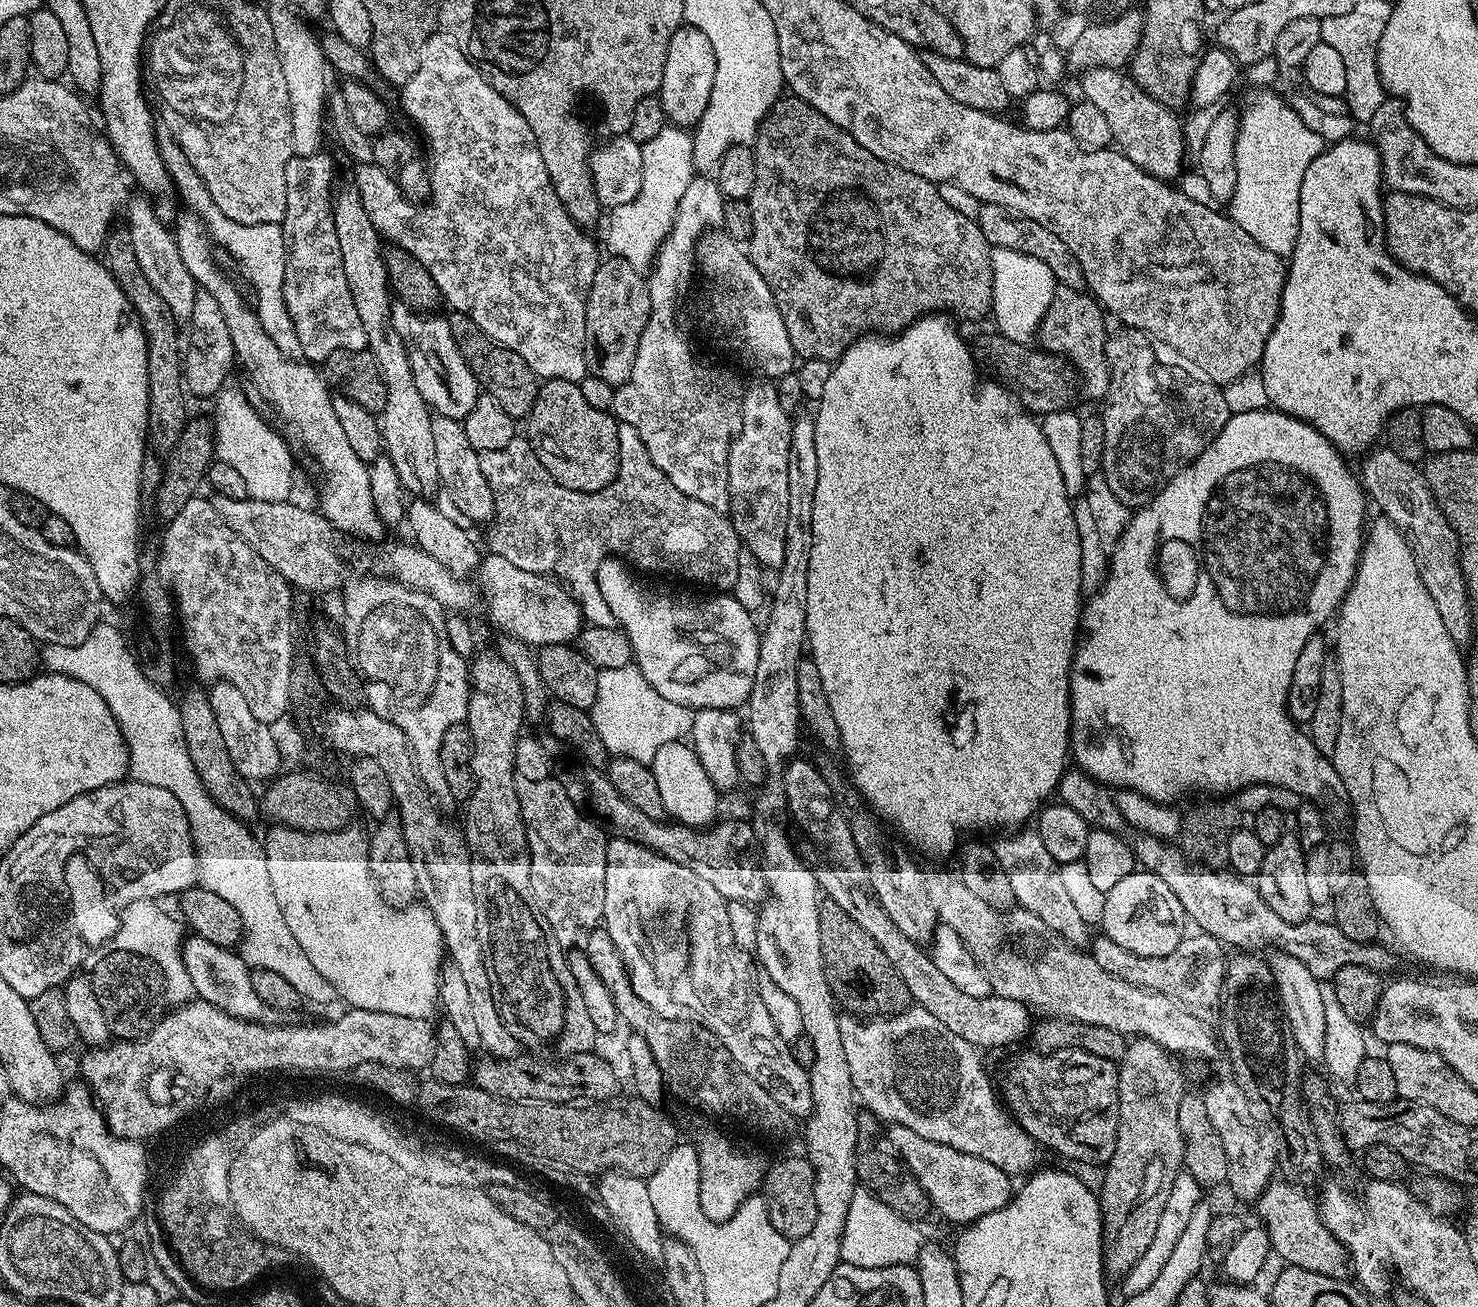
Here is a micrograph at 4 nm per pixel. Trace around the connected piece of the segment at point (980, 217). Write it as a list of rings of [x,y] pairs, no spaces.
[[[980,204],[974,217],[980,224],[982,234],[986,234],[989,244],[993,248],[1005,248],[1006,250],[1018,250],[1018,254],[1030,254],[1030,258],[1038,258],[1038,262],[1046,262],[1050,266],[1050,274],[1054,274],[1057,285],[1065,288],[1085,287],[1082,266],[1078,266],[1078,258],[1070,254],[1070,246],[1054,234],[1054,230],[1046,230],[1042,222],[1034,222],[1034,218],[1026,218],[1022,214],[1012,212],[1006,206],[997,204]]]

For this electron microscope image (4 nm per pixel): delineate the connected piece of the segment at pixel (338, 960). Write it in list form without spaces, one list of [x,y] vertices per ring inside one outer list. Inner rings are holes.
[[[279,826],[269,827],[268,837],[263,837],[262,843],[264,845],[264,857],[266,858],[266,867],[270,873],[270,887],[274,889],[274,898],[278,898],[278,906],[282,906],[282,918],[286,918],[286,926],[290,926],[290,934],[294,934],[294,938],[298,941],[298,946],[302,946],[302,954],[306,954],[306,958],[310,958],[310,963],[314,966],[314,970],[318,970],[318,974],[322,974],[322,978],[326,978],[326,982],[330,982],[330,986],[334,986],[337,997],[342,1001],[345,1000],[345,1005],[361,1008],[362,1010],[378,1010],[382,1014],[402,1014],[402,1018],[418,1018],[419,1020],[428,1020],[431,1017],[432,1011],[437,1011],[438,1001],[440,998],[440,970],[446,960],[446,953],[444,950],[444,939],[438,930],[438,922],[434,922],[434,914],[428,908],[425,908],[423,903],[413,902],[402,908],[391,908],[391,906],[384,901],[382,894],[378,890],[378,886],[372,877],[372,871],[368,865],[368,836],[365,833],[360,833],[358,829],[353,826],[345,826],[338,832],[295,832],[292,828],[282,828]]]

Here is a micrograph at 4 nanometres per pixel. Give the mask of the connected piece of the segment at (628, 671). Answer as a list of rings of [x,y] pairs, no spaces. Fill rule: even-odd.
[[[634,666],[598,671],[598,694],[594,698],[590,715],[602,742],[613,757],[625,756],[634,762],[651,765],[654,754],[666,742],[684,740],[692,730],[693,709],[662,698],[656,691],[645,685],[642,674]],[[624,688],[632,692],[624,700]],[[624,704],[628,707],[628,721],[624,724]]]

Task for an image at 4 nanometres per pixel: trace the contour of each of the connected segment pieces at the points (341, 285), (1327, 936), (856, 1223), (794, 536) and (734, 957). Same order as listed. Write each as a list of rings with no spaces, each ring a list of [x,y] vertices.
[[[321,150],[309,156],[293,155],[286,166],[286,214],[284,215],[284,246],[288,249],[284,271],[284,301],[294,322],[294,334],[298,334],[299,355],[308,362],[327,362],[330,354],[338,350],[365,351],[366,330],[362,330],[362,318],[356,316],[354,298],[350,298],[350,286],[346,286],[346,274],[342,270],[342,250],[338,250],[338,238],[332,217],[332,198],[336,168],[332,160]]]
[[[1137,835],[1131,841],[1136,863],[1143,871],[1153,872],[1182,902],[1182,910],[1189,921],[1197,924],[1199,931],[1232,950],[1256,950],[1259,944],[1269,944],[1269,949],[1285,952],[1287,956],[1298,958],[1310,974],[1321,982],[1331,981],[1342,966],[1366,966],[1370,970],[1387,974],[1395,966],[1396,960],[1383,948],[1383,943],[1354,942],[1338,930],[1335,922],[1309,918],[1300,924],[1282,922],[1262,898],[1251,879],[1237,876],[1231,870],[1205,868],[1188,859],[1179,847],[1169,846],[1165,841],[1153,836]]]
[[[857,1187],[854,1198],[850,1198],[850,1214],[846,1214],[846,1230],[842,1234],[841,1261],[850,1266],[863,1268],[885,1268],[899,1264],[915,1265],[916,1255],[926,1242],[919,1223],[908,1220],[902,1214],[890,1210],[867,1188]]]
[[[804,415],[792,416],[790,450],[786,458],[786,483],[790,498],[786,505],[786,554],[782,554],[782,566],[775,573],[776,585],[773,588],[771,585],[770,588],[770,603],[766,608],[768,621],[762,624],[758,666],[754,670],[754,686],[750,690],[746,705],[746,711],[748,711],[748,720],[746,716],[747,731],[754,738],[754,742],[758,742],[758,750],[762,750],[762,758],[772,770],[776,770],[776,767],[779,769],[785,761],[797,755],[796,747],[800,744],[800,732],[802,733],[796,661],[801,659],[803,652],[800,651],[805,651],[808,635],[806,630],[806,590],[810,575],[810,546],[812,545],[812,531],[814,530],[814,490],[818,487],[818,446],[814,446],[816,422],[811,415]]]
[[[609,839],[606,846],[606,902],[602,926],[610,934],[628,968],[634,994],[662,1018],[691,1019],[710,1030],[726,1046],[735,1062],[793,1118],[812,1113],[808,1069],[798,1066],[792,1045],[778,1034],[766,1002],[762,1002],[762,976],[753,953],[741,944],[730,926],[729,901],[693,871],[657,855],[642,844]]]

